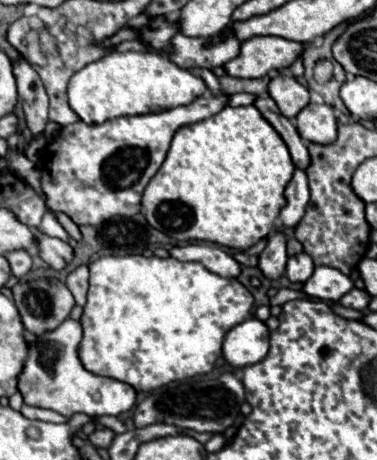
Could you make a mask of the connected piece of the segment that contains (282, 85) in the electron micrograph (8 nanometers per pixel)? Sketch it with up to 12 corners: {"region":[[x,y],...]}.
{"region":[[278,74],[268,94],[290,120],[310,102],[294,76]]}

